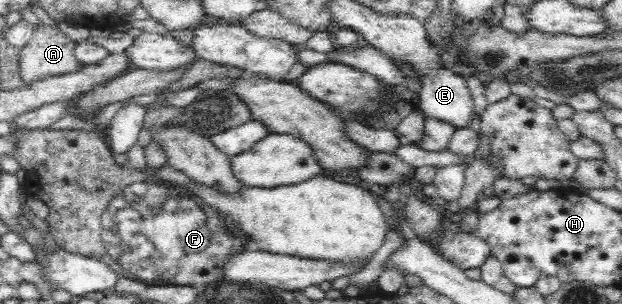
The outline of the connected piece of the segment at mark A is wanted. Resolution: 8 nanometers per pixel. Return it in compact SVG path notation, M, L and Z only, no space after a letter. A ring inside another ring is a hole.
M41 23L33 25L33 36L19 52L20 76L25 85L50 77L76 72L81 68L74 54L75 44L63 30Z

